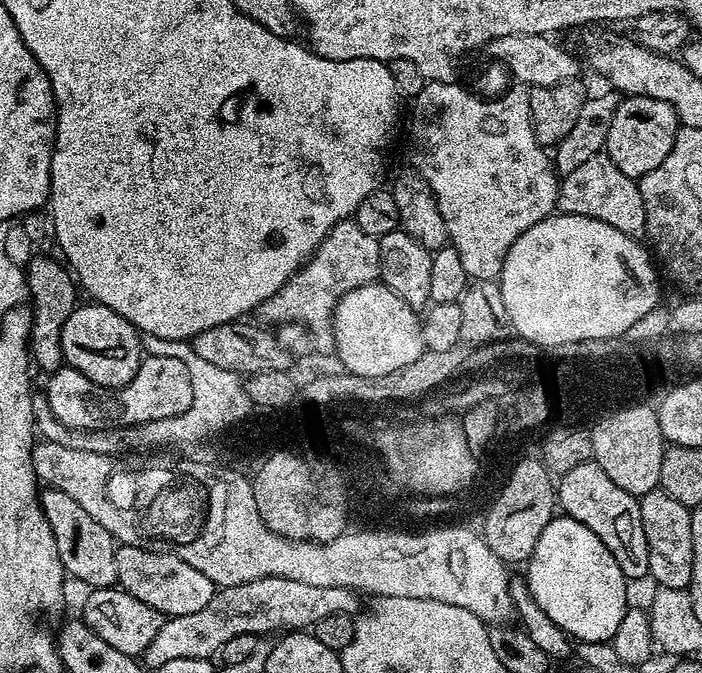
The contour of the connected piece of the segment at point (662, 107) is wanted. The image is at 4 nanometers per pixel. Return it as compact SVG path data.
M625 95L617 103L608 123L608 137L604 143L606 155L618 170L622 170L622 174L633 178L645 176L662 163L666 154L670 154L677 127L676 112L666 102L658 102L658 98L649 96Z

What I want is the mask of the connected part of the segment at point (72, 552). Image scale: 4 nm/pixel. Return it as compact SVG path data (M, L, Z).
M56 490L60 492L43 493L42 503L46 519L49 520L50 530L53 531L53 536L57 540L58 554L61 556L61 565L65 573L69 577L72 576L76 580L81 580L82 583L88 584L92 588L107 588L117 583L117 572L115 564L115 554L118 549L117 537L112 536L103 526L103 523L98 519L95 520L86 509L80 508L80 504L71 496L71 491Z

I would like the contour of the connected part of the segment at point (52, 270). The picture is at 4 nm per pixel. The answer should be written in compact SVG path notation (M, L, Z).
M36 254L33 255L26 267L26 288L30 293L32 309L30 356L35 367L37 369L40 367L45 374L60 371L64 364L62 330L66 326L66 318L70 318L72 311L78 306L78 299L76 300L77 281L74 279L73 273L59 259L57 260L52 256Z

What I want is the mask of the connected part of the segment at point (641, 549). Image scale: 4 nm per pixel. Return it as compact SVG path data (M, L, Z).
M594 462L574 466L574 470L559 477L554 496L563 515L572 516L594 530L598 538L602 538L606 550L614 554L614 562L618 562L625 580L635 582L648 576L648 547L640 521L637 497L622 490L618 482L610 482L610 474L606 474L606 470L602 470Z

